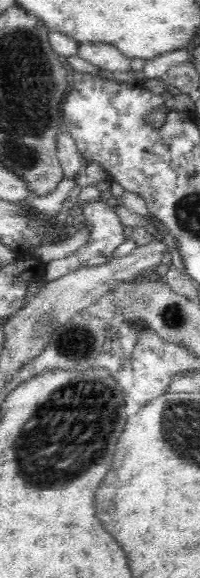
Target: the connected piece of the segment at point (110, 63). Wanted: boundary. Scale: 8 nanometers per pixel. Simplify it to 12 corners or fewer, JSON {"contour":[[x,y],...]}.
{"contour":[[80,43],[78,57],[104,71],[130,73],[130,61],[113,45]]}

